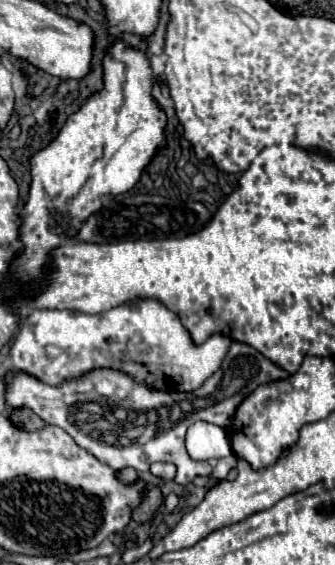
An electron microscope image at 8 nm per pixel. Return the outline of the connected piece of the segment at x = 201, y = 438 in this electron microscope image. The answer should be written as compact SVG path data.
M209 422L189 426L185 444L193 460L217 460L221 456L231 456L227 432L221 426Z

